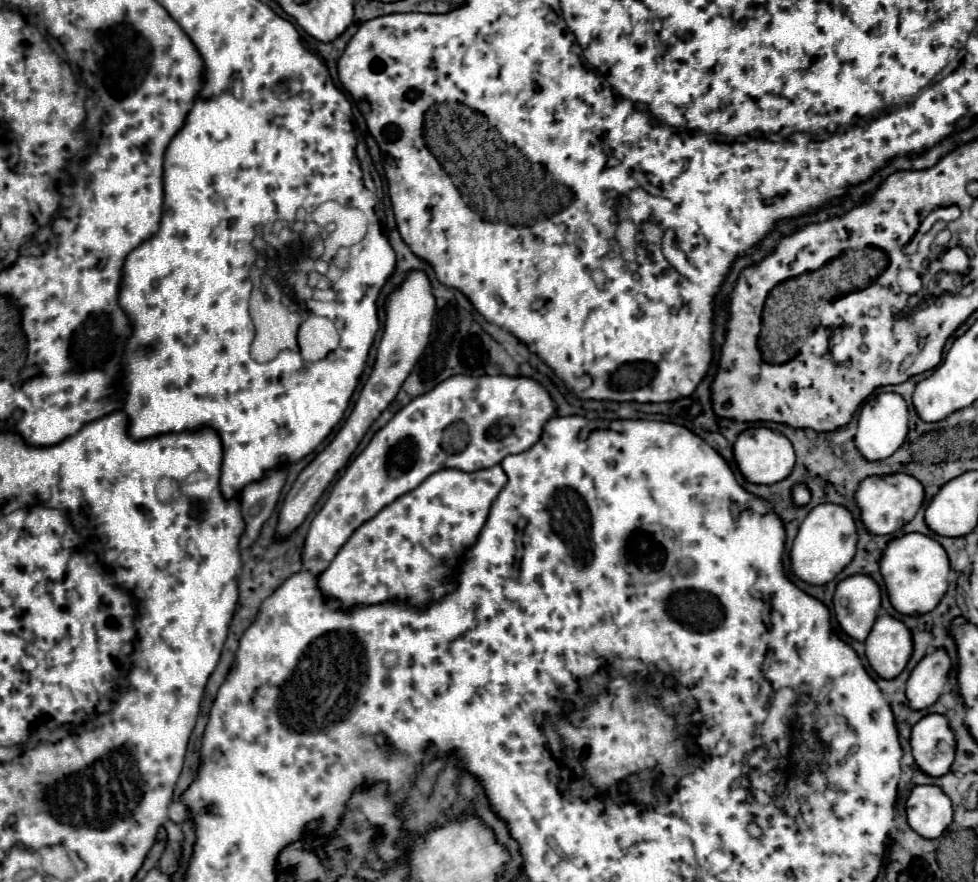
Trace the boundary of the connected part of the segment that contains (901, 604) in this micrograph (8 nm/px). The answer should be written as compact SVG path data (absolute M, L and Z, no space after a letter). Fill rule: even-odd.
M916 532L890 540L880 558L880 574L884 578L890 604L906 616L922 616L936 608L948 590L948 572L950 562L946 550L930 536Z

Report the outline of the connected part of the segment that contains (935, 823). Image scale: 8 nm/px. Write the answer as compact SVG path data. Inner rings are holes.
M916 786L906 810L910 828L922 838L938 838L952 822L952 802L938 786Z

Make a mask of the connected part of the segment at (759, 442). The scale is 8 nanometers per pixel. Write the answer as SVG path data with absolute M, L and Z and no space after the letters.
M748 428L734 442L734 460L744 478L752 484L776 484L794 468L794 448L790 440L768 428Z

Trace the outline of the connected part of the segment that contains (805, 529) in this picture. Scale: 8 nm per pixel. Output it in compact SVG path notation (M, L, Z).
M834 504L816 506L804 518L804 522L800 524L798 534L794 538L794 544L790 550L792 574L812 586L824 586L844 566L850 564L850 560L856 554L856 542L858 542L856 524L854 524L852 514L844 506L834 506Z

